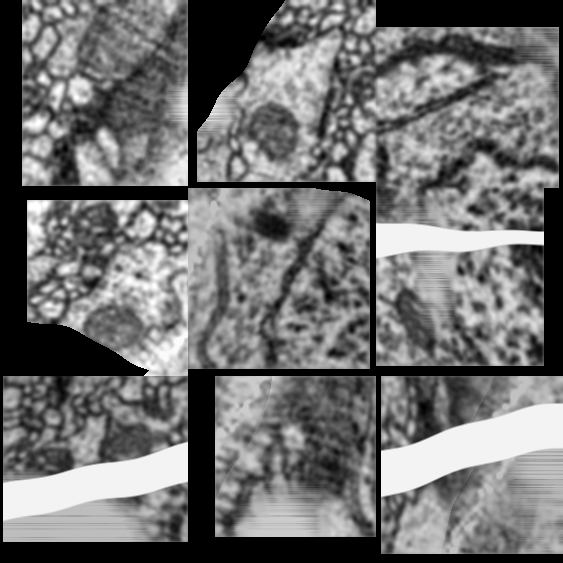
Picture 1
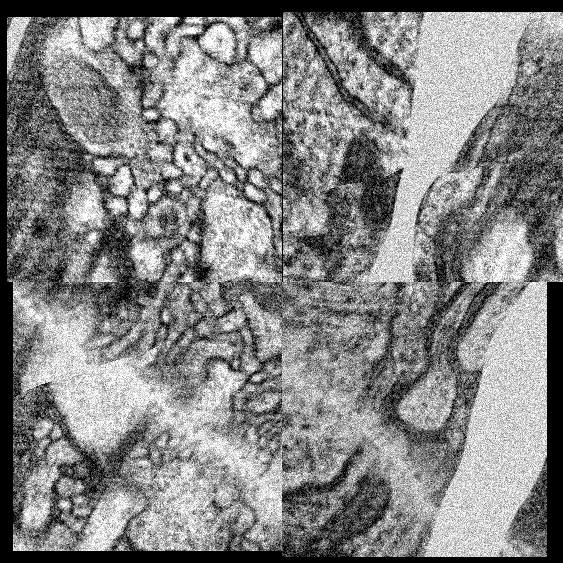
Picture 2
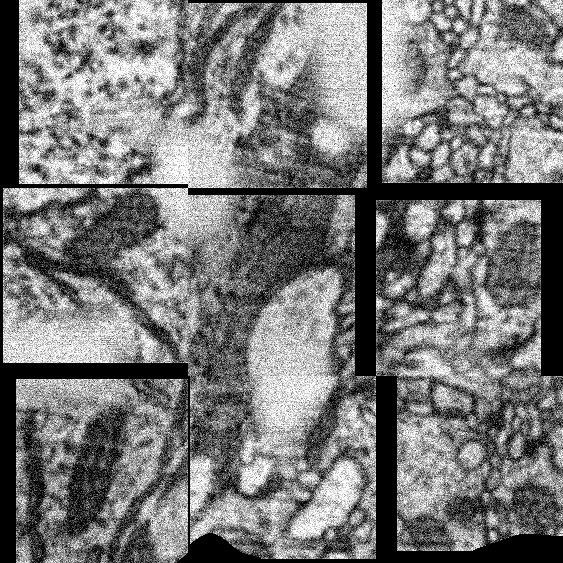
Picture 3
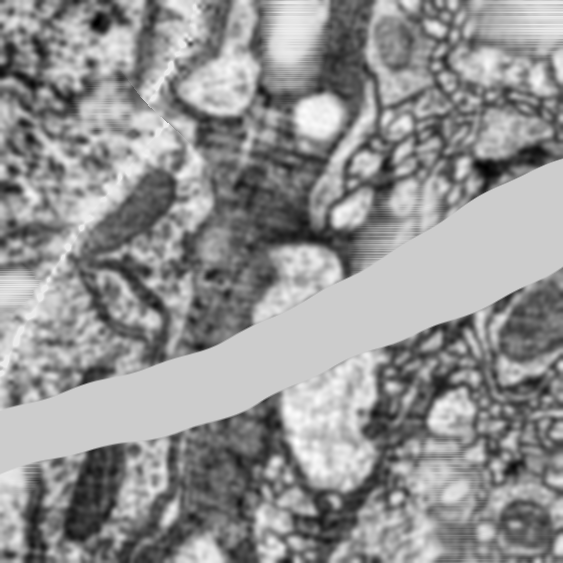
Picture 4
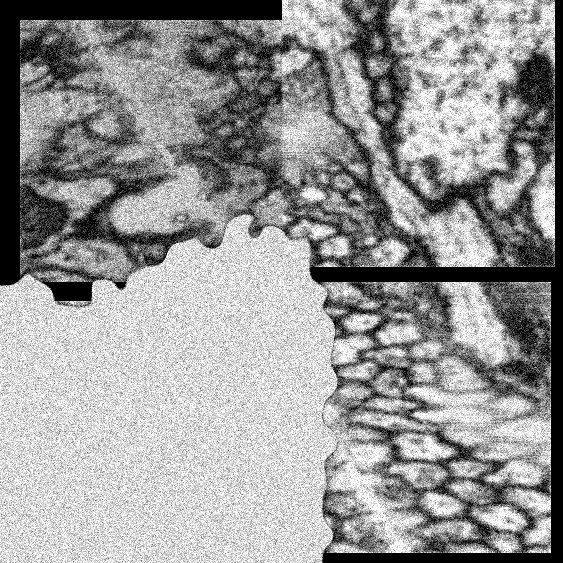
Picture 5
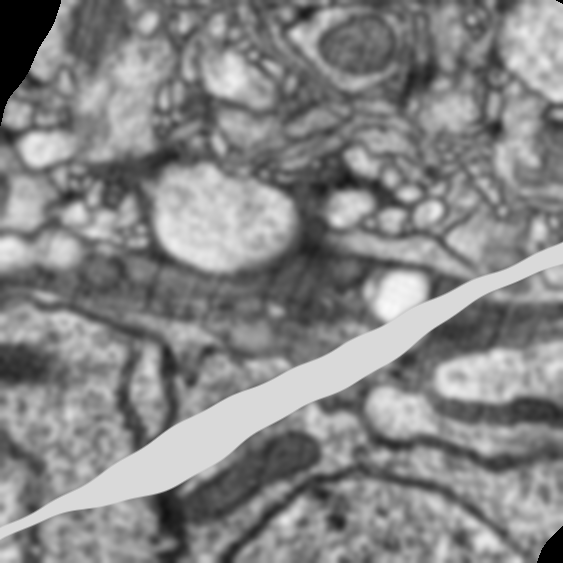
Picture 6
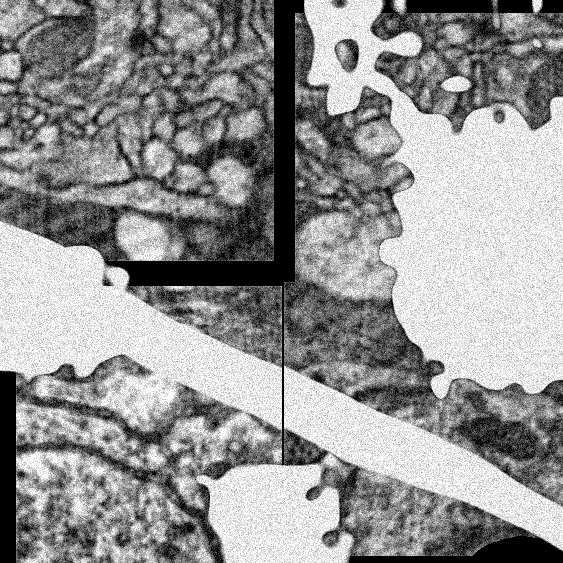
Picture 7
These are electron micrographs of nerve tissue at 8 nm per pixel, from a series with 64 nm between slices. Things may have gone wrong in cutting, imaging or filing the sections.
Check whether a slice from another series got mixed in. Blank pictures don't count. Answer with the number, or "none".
5

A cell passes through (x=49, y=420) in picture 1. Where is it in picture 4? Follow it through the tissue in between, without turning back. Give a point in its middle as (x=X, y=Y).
(x=484, y=426)

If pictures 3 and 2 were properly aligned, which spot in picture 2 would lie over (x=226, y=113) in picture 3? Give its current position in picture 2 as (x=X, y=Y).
(x=443, y=365)

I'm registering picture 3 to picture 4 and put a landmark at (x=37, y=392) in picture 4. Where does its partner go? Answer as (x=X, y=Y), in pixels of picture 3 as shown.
(x=46, y=444)

